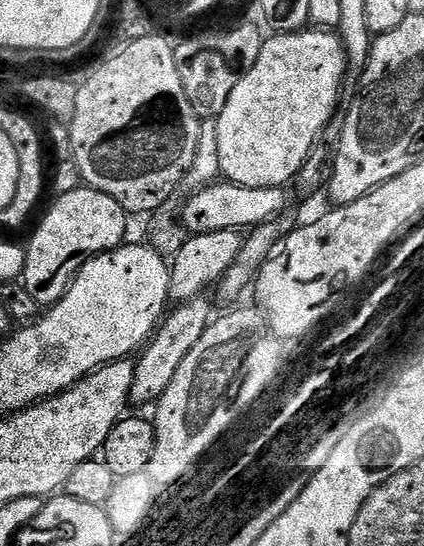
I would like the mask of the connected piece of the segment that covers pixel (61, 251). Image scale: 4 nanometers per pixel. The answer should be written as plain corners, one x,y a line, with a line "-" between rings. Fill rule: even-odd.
92,188
67,192
45,214
37,226
33,239
27,242
23,290
26,290
41,308
53,306
69,291
73,277
81,265
126,241
125,229
130,219
125,210
109,194

